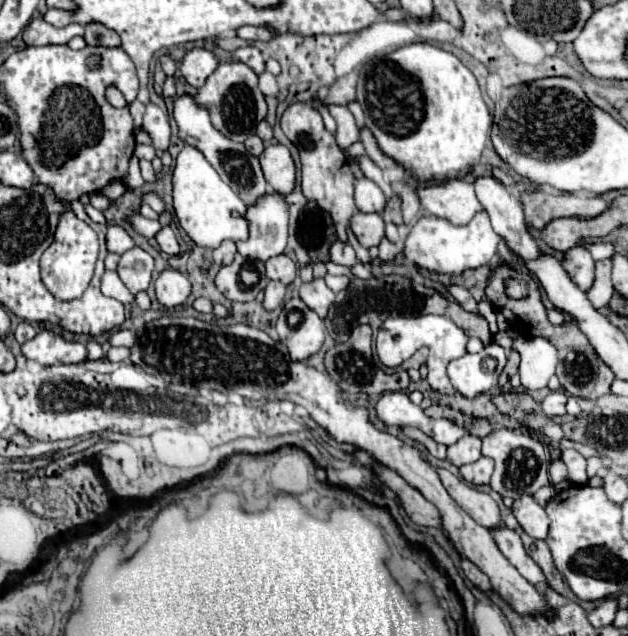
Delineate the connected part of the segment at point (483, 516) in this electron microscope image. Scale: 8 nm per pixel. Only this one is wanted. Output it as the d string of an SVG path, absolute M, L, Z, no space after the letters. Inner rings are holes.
M436 468L446 492L458 502L458 506L468 512L478 524L482 524L484 528L496 528L502 524L502 516L498 510L498 504L486 494L480 492L472 486L468 486L468 482L456 478L450 470L446 468Z

